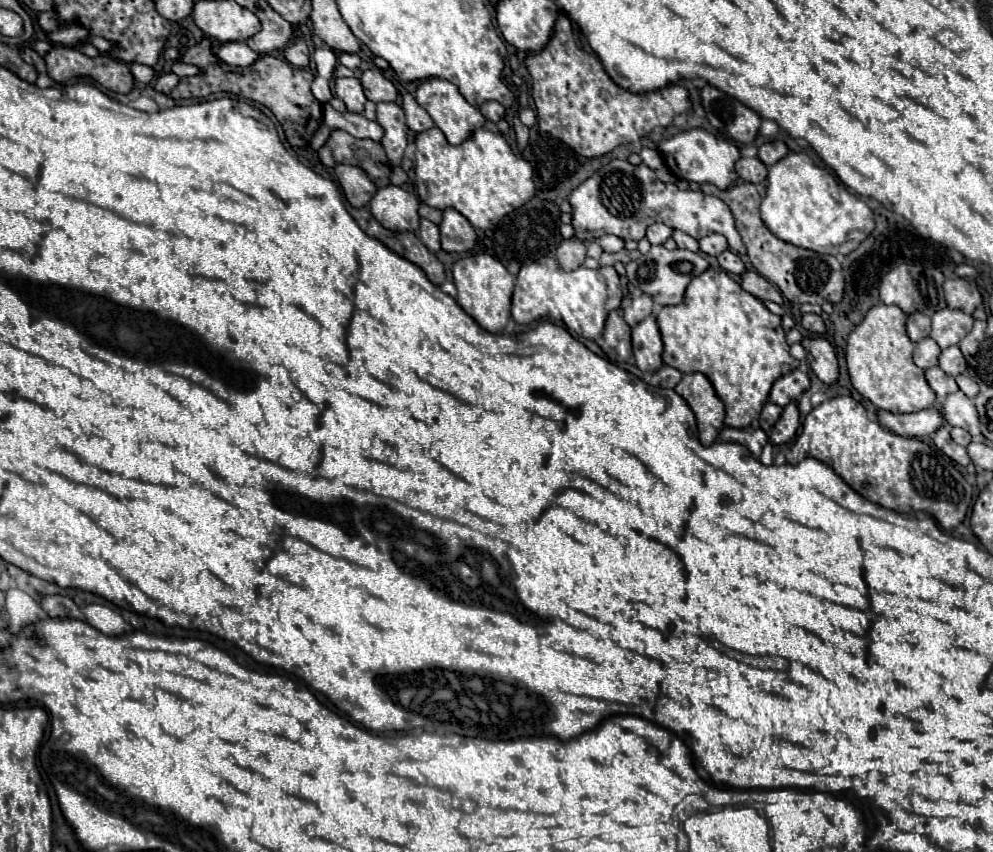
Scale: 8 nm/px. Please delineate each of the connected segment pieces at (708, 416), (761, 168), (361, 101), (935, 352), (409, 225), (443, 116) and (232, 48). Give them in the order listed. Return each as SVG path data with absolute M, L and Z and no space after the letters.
M687 373L683 375L675 391L687 401L687 405L695 413L699 441L703 445L711 445L717 439L725 417L723 403L715 395L711 381L703 373Z
M741 157L735 163L735 171L743 181L749 181L749 183L765 183L767 181L767 167L763 165L763 161L759 157L753 157L753 159Z
M357 77L337 79L337 83L335 83L335 95L347 105L349 111L363 113L363 107L367 103L367 99L363 95L363 87L361 87L361 81Z
M927 337L927 339L921 339L915 347L915 353L913 353L913 361L917 367L921 369L929 369L929 367L935 367L937 365L937 357L939 357L939 345Z
M387 185L379 189L371 199L373 217L385 229L395 233L407 233L419 229L421 217L417 209L419 209L417 195L395 185Z
M427 79L419 85L417 93L415 93L417 103L431 115L431 119L435 121L435 125L445 133L447 141L451 145L461 145L465 139L471 137L471 133L479 127L485 125L485 117L479 113L479 109L475 109L473 105L467 103L467 99L459 93L459 87L455 87L451 81L445 79Z
M225 43L221 45L221 49L217 51L217 57L221 61L225 61L227 65L239 65L239 67L245 67L245 65L251 65L259 55L255 55L245 43Z

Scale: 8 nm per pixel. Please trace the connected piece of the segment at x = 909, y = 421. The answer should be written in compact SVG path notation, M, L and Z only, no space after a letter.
M933 407L907 415L877 411L877 421L901 437L927 437L943 425L943 417Z

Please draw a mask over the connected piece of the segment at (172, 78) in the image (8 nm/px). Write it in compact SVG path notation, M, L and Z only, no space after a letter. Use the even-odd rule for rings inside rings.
M167 73L167 75L161 75L161 77L155 81L155 91L169 95L169 93L171 93L171 89L173 89L177 83L179 83L179 77L177 77L175 73Z

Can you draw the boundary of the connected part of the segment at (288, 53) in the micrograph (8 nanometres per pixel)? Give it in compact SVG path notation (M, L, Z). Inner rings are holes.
M295 35L295 41L285 49L285 59L297 67L309 65L309 49L307 49L305 39L301 35Z

